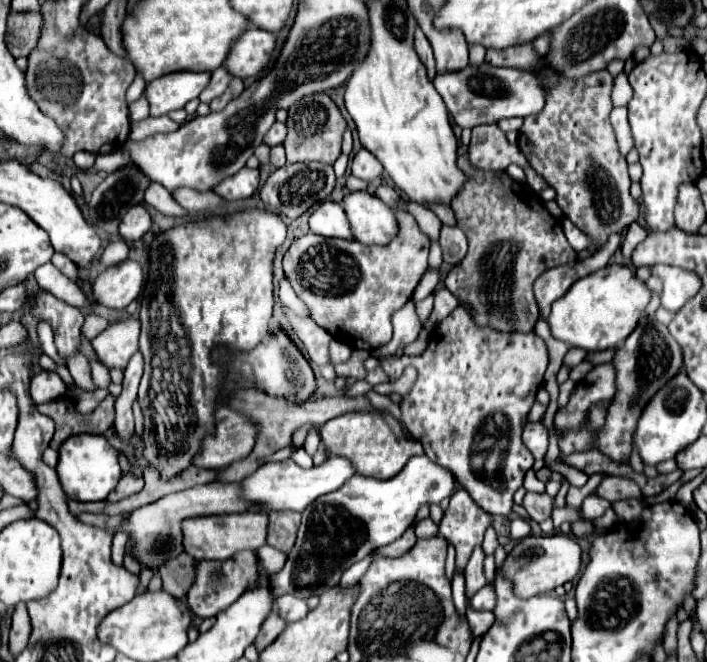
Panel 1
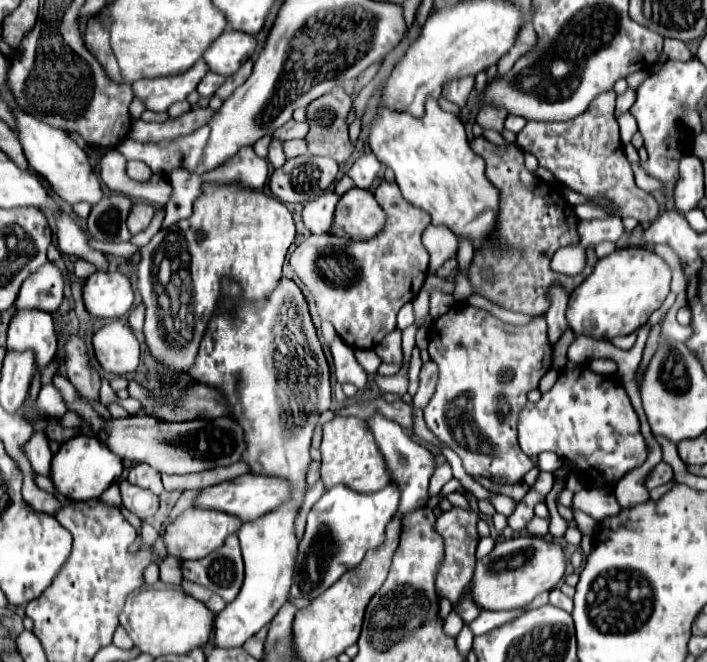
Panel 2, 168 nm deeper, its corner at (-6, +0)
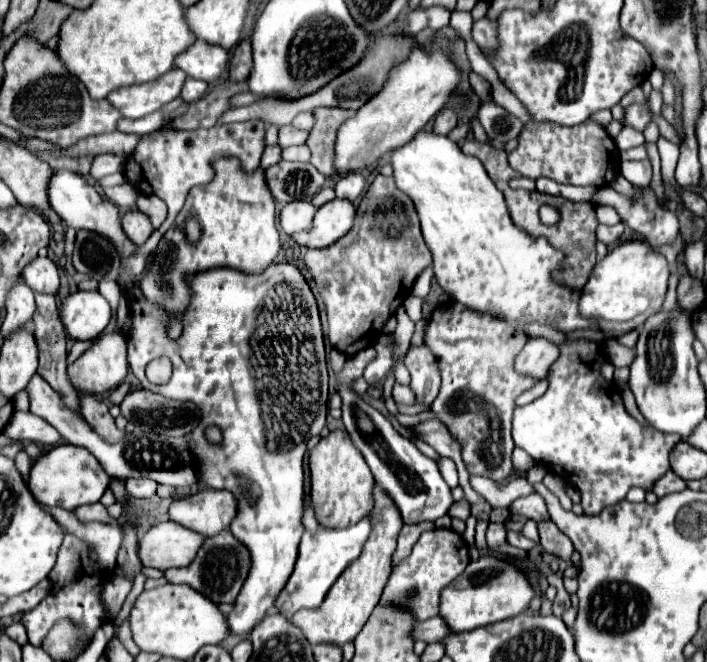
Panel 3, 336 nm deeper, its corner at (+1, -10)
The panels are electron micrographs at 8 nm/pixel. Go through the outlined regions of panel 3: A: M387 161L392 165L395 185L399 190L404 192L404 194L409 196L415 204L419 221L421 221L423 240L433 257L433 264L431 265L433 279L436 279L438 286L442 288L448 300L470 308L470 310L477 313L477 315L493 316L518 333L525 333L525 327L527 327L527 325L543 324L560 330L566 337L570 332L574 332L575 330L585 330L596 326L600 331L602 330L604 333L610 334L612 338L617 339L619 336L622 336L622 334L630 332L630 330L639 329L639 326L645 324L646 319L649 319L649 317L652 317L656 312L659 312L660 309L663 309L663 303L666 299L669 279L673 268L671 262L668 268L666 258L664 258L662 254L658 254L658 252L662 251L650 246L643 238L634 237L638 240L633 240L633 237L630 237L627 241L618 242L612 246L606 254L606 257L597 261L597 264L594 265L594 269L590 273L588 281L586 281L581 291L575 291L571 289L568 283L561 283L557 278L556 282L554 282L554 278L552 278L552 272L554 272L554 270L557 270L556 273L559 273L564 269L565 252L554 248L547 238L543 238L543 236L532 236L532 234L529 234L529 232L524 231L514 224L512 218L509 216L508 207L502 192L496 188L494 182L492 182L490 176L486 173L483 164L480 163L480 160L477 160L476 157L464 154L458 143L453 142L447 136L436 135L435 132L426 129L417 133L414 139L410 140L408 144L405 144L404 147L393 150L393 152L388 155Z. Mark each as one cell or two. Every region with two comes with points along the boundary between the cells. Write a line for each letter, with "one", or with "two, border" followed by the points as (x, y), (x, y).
A: two, border (581, 291), (578, 300), (579, 311), (582, 315), (589, 317), (594, 325)

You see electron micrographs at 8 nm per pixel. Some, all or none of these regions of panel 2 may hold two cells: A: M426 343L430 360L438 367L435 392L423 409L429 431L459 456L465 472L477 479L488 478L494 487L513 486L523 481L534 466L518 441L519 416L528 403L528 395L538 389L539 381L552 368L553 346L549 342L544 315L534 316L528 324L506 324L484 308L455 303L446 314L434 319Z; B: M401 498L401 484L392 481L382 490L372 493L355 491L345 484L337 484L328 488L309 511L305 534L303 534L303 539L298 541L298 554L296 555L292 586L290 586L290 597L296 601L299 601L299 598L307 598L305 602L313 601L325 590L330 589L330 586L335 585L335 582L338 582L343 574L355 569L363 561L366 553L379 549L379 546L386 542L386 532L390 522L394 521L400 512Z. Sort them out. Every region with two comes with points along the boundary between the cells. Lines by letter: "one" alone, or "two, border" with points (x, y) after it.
A: one
B: one

